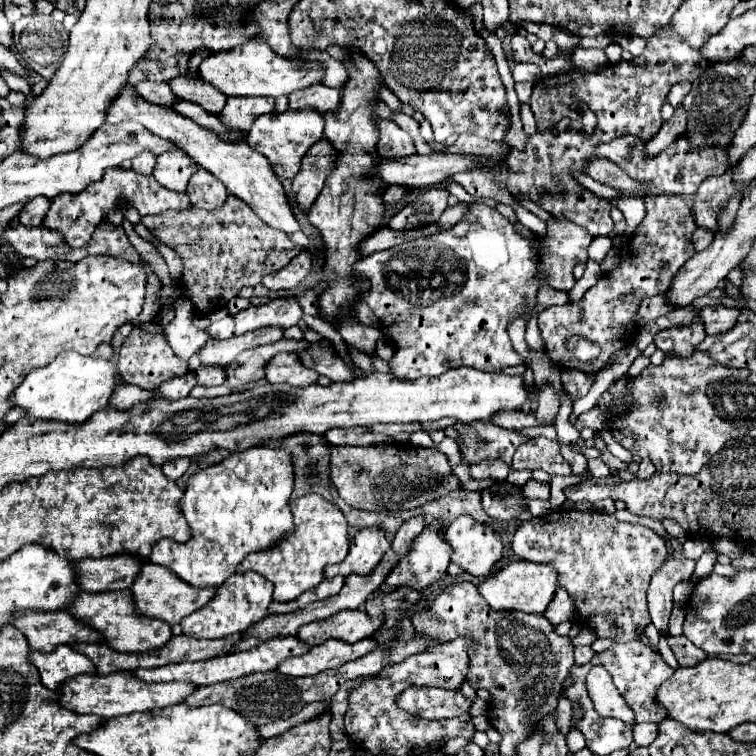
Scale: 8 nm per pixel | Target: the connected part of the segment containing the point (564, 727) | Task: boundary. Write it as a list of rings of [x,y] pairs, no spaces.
[[[560,694],[560,698],[558,698],[558,708],[556,709],[556,725],[564,735],[570,730],[571,717],[572,704],[567,698]]]

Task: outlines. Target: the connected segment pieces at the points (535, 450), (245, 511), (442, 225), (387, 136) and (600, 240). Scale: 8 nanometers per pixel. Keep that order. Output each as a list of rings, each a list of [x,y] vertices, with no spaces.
[[[544,436],[532,438],[530,442],[524,442],[522,448],[514,454],[512,460],[514,470],[544,470],[548,474],[556,476],[568,476],[572,474],[570,464],[562,458],[560,446],[556,440],[548,440]]]
[[[264,446],[236,452],[216,466],[198,470],[190,476],[180,502],[188,526],[194,532],[192,538],[184,544],[158,540],[148,560],[168,568],[194,588],[218,588],[234,574],[236,564],[246,554],[274,546],[292,530],[292,512],[288,506],[292,488],[294,472],[290,454]]]
[[[458,202],[458,204],[454,204],[454,206],[448,206],[448,208],[444,210],[444,214],[440,216],[440,220],[436,222],[436,230],[452,228],[452,226],[468,212],[468,206],[470,206],[470,204],[466,204],[466,202]]]
[[[376,118],[376,124],[380,130],[378,154],[384,160],[404,160],[416,154],[412,136],[402,128],[398,128],[398,124],[394,124],[392,120],[380,120],[380,118]]]
[[[596,236],[596,238],[592,240],[590,248],[588,248],[588,256],[590,256],[592,260],[600,262],[600,260],[606,256],[606,252],[610,250],[610,246],[612,246],[610,236]]]

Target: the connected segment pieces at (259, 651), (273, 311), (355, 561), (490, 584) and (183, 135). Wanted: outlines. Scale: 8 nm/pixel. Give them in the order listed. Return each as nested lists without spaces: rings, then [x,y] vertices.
[[[284,636],[284,638],[272,638],[272,640],[264,640],[262,644],[258,644],[256,648],[244,650],[244,652],[232,652],[226,656],[216,656],[210,660],[198,660],[198,662],[182,662],[182,664],[166,664],[162,668],[150,668],[150,670],[134,670],[134,676],[138,676],[140,680],[146,682],[172,682],[172,680],[182,680],[182,682],[192,682],[198,686],[206,686],[206,684],[216,684],[216,682],[226,682],[226,680],[234,680],[252,672],[268,672],[268,670],[276,670],[276,666],[290,658],[290,656],[302,656],[310,650],[310,646],[302,644],[298,638],[294,636]]]
[[[294,298],[272,300],[266,306],[248,306],[234,316],[234,334],[244,334],[264,326],[278,326],[282,330],[296,326],[302,318],[302,310]]]
[[[378,526],[374,528],[362,528],[350,542],[350,552],[346,560],[338,566],[326,566],[324,576],[334,578],[336,574],[350,576],[350,574],[360,574],[366,576],[370,574],[376,564],[382,560],[386,548],[390,548],[390,542],[386,538],[386,532]]]
[[[516,560],[504,566],[498,574],[488,576],[480,586],[480,594],[490,604],[492,610],[522,610],[544,614],[548,604],[552,602],[558,588],[558,572],[550,568],[550,564],[534,564],[528,560]]]
[[[126,84],[122,88],[122,92],[112,100],[110,108],[106,110],[106,122],[116,124],[116,122],[124,122],[124,120],[136,120],[148,132],[152,132],[154,136],[160,136],[160,138],[176,144],[192,160],[196,160],[198,166],[202,166],[204,170],[214,174],[226,186],[228,194],[244,200],[268,226],[278,228],[286,234],[292,234],[292,232],[300,230],[300,226],[298,226],[298,222],[292,214],[292,206],[290,206],[290,202],[284,194],[284,188],[282,188],[278,176],[274,174],[270,162],[262,154],[254,152],[254,148],[250,148],[246,140],[240,140],[240,142],[224,140],[214,130],[198,126],[196,122],[178,114],[172,108],[156,106],[156,104],[146,102],[144,98],[140,98],[136,94],[134,86],[130,86],[130,84]]]

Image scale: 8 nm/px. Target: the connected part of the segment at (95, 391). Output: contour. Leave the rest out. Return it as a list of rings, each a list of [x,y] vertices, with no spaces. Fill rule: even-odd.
[[[76,352],[56,358],[48,366],[32,368],[24,382],[12,392],[10,402],[26,412],[30,418],[48,418],[64,422],[86,422],[94,412],[108,406],[108,398],[116,388],[118,370],[110,360],[86,358]]]

